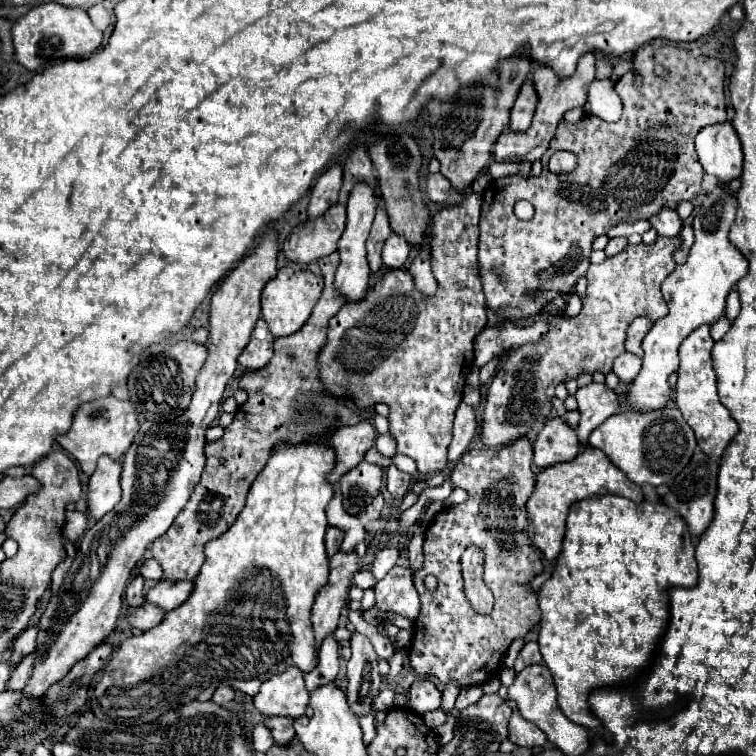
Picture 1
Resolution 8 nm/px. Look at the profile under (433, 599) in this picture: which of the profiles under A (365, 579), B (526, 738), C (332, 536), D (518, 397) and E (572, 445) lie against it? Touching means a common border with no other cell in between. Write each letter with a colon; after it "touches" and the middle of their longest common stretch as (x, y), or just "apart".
A: apart
B: apart
C: apart
D: touches (506, 444)
E: touches (532, 456)

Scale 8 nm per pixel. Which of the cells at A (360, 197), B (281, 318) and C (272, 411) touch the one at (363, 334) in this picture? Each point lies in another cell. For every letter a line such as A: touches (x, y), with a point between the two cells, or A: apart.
A: touches (359, 299)
B: apart
C: touches (318, 359)

